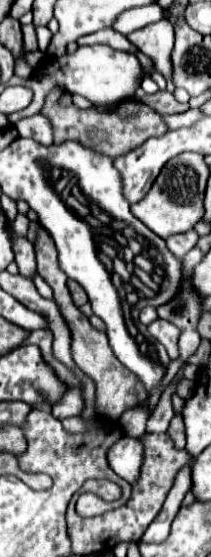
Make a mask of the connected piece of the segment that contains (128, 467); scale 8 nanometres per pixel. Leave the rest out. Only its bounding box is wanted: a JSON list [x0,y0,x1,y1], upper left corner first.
[108,435,144,483]

